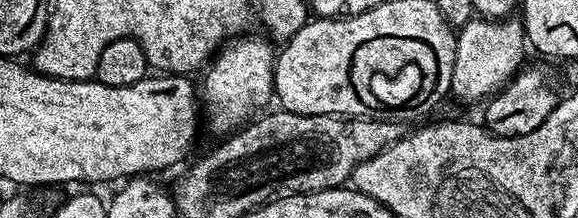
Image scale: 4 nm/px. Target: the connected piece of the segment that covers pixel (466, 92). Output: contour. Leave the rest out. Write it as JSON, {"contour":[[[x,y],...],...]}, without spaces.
{"contour":[[[473,19],[459,26],[450,90],[453,98],[456,96],[460,101],[483,102],[499,93],[520,72],[525,64],[524,23],[520,19],[510,20],[512,19]]]}

